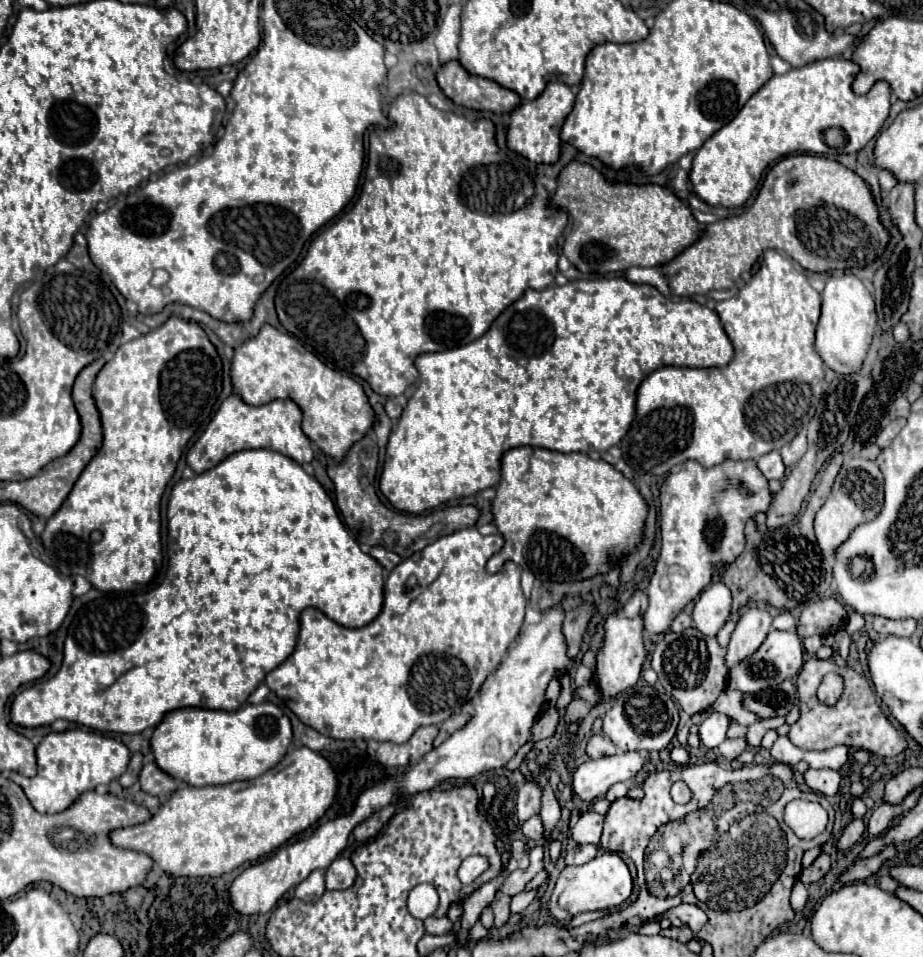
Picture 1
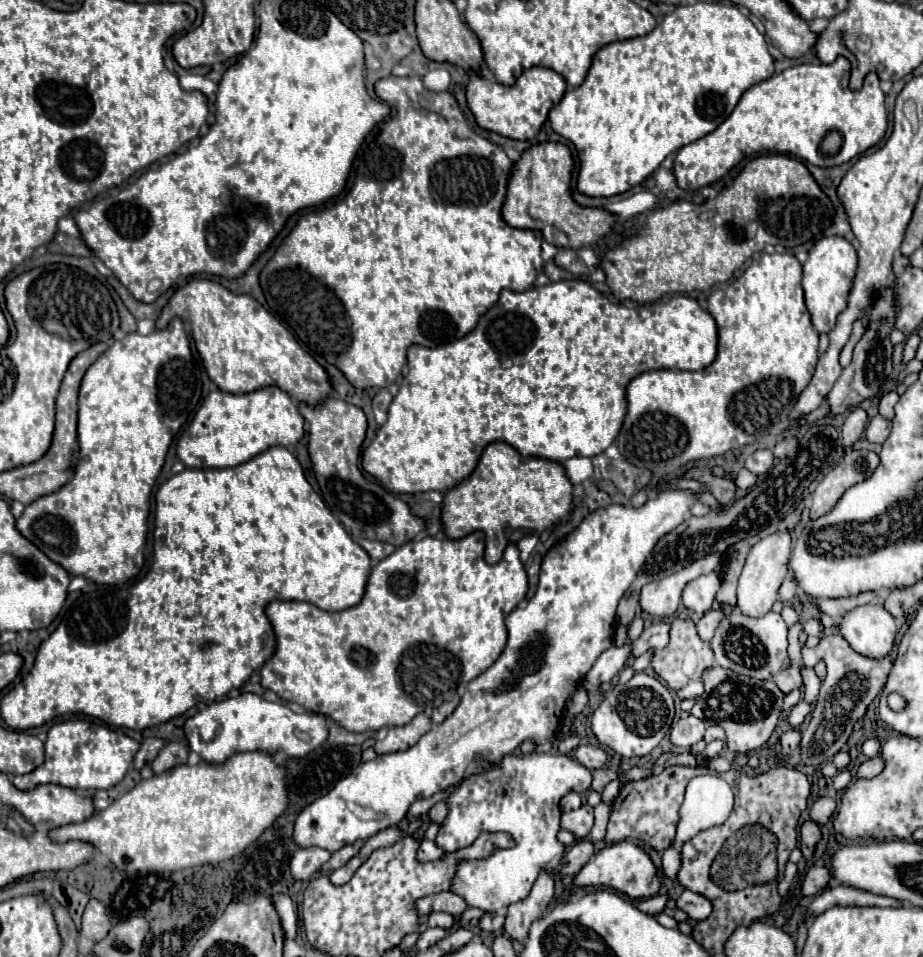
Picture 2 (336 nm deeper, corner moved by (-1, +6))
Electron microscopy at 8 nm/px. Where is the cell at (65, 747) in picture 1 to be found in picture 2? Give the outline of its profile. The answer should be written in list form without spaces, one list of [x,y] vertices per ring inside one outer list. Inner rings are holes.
[[[72,720],[72,722],[54,724],[48,732],[48,740],[44,748],[46,748],[44,764],[26,776],[14,778],[14,786],[18,790],[32,790],[40,784],[60,784],[74,790],[112,788],[124,778],[140,744],[128,738],[126,734],[122,734],[120,730],[112,730],[108,726],[100,726],[90,720]]]

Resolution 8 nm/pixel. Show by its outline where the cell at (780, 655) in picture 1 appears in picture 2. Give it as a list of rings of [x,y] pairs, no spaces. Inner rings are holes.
[[[734,610],[734,614],[726,616],[720,622],[712,638],[712,650],[716,656],[716,664],[728,670],[734,670],[738,674],[756,678],[756,680],[774,678],[786,660],[786,648],[788,648],[786,634],[788,634],[788,626],[782,620],[782,616],[776,612],[768,612],[762,618],[750,618]]]

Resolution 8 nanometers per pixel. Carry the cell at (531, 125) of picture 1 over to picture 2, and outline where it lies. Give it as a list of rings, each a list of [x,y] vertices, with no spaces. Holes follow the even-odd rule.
[[[542,66],[524,70],[514,86],[502,86],[494,80],[470,74],[468,106],[476,116],[480,128],[512,140],[530,140],[538,134],[538,130],[548,118],[548,112],[562,100],[564,92],[566,92],[566,80],[558,72]]]

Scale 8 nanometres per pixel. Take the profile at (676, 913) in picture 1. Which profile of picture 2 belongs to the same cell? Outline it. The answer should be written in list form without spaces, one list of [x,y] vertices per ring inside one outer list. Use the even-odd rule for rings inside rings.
[[[690,890],[682,892],[682,896],[676,900],[676,906],[694,920],[706,920],[712,912],[712,904],[708,902],[708,898],[700,896],[696,892],[690,892]]]

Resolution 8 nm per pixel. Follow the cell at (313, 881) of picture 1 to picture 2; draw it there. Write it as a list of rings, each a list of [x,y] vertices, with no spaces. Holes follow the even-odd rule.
[[[298,848],[292,862],[290,862],[290,872],[294,880],[310,880],[320,868],[322,864],[330,858],[328,850],[320,850],[320,848]]]

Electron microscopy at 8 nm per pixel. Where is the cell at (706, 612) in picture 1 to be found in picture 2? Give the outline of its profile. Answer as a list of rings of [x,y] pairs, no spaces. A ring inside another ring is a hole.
[[[716,572],[698,576],[696,580],[686,584],[686,588],[682,592],[682,602],[696,616],[702,616],[712,608],[718,588],[720,588],[720,578]]]

